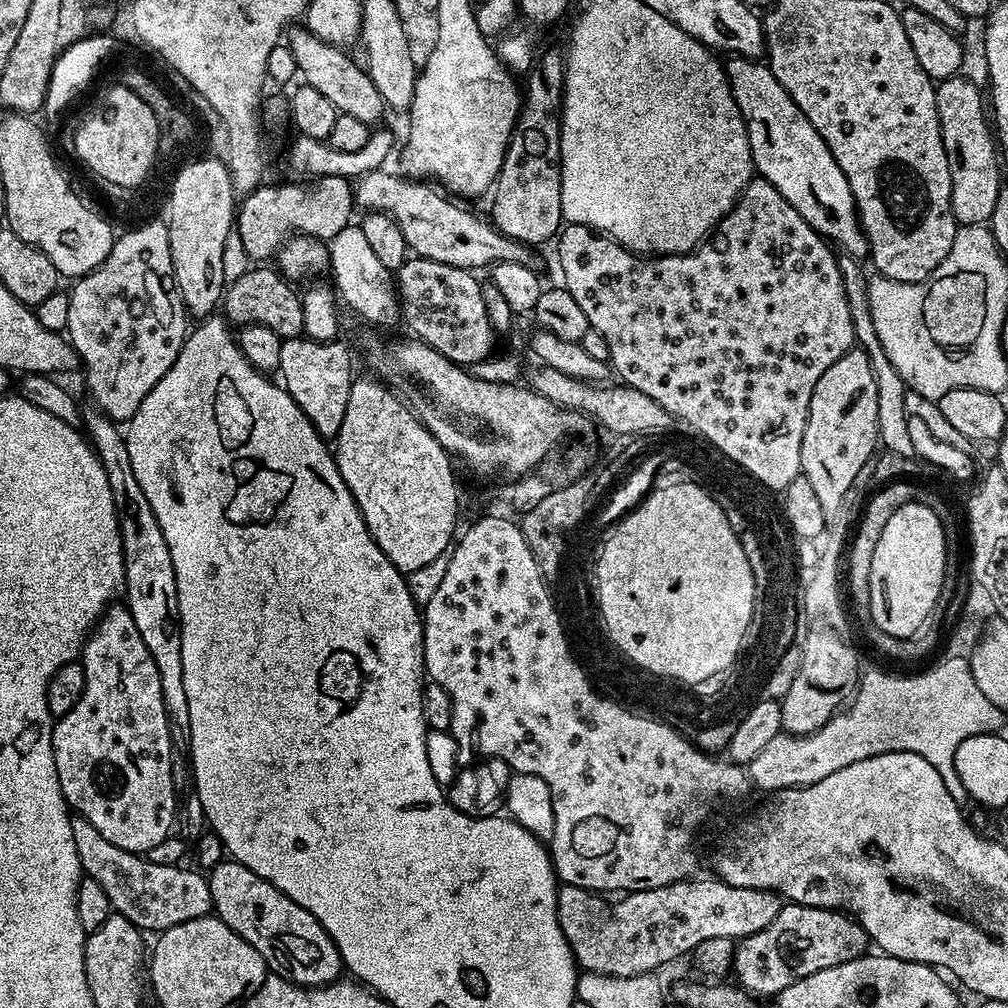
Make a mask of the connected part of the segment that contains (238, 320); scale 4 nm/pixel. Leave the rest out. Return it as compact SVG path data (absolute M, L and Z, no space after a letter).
M268 266L251 267L246 274L229 283L222 298L222 312L225 319L234 326L255 323L264 325L274 330L281 339L303 335L299 293L294 292L295 287L277 269L264 267Z

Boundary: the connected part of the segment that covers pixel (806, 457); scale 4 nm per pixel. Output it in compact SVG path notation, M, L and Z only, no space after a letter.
M853 346L822 378L818 378L818 386L814 386L814 394L810 398L810 410L806 430L802 434L802 450L800 451L800 470L808 479L815 492L820 492L818 502L824 500L822 508L832 508L836 500L843 500L846 490L854 483L858 470L866 460L873 456L878 448L878 386L875 385L874 370L870 358L859 346Z

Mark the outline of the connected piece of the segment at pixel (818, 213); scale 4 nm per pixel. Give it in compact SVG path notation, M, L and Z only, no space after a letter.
M732 56L726 64L728 74L728 85L736 99L738 110L744 119L744 125L748 131L750 138L750 150L752 151L752 167L766 182L770 182L770 186L774 186L778 190L778 194L782 194L782 198L786 198L786 202L790 202L790 206L794 206L794 210L798 210L798 214L803 220L813 228L815 232L819 232L825 240L831 242L841 253L864 258L869 255L868 236L864 233L864 227L860 225L860 215L856 212L856 203L854 202L854 194L850 190L850 182L846 182L846 174L842 174L842 166L838 166L838 162L834 158L834 154L830 154L830 150L826 146L826 142L822 138L822 134L818 134L818 130L814 130L814 126L810 126L810 118L806 118L806 114L802 114L802 110L794 102L794 98L790 98L790 94L786 90L786 86L782 86L782 82L778 82L778 78L774 78L771 68L767 63L761 62L756 58L745 58L742 56Z

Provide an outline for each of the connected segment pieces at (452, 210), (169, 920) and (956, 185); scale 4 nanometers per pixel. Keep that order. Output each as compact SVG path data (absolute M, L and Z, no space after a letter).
M388 171L367 172L359 177L354 184L355 203L368 212L385 212L387 216L392 216L402 229L402 238L406 238L409 249L419 259L446 262L446 266L469 270L487 269L502 262L533 263L533 249L529 245L502 235L485 217L484 221L482 217L467 212L462 205L455 204L460 202L449 198L423 179L407 174L399 176L396 172Z
M79 814L72 816L72 829L74 850L80 859L83 875L98 882L98 886L106 890L106 898L110 898L113 909L134 922L136 928L148 934L159 934L170 926L202 918L213 911L210 886L203 875L199 876L199 871L191 872L185 866L174 864L162 866L150 862L147 855L122 850L114 846L114 842L106 842L106 838L90 826L88 819Z
M957 74L948 80L936 84L936 105L942 130L942 142L946 146L946 154L950 162L952 175L952 213L956 215L957 225L988 224L998 199L1000 179L1000 160L998 155L998 140L994 135L993 125L984 117L986 112L986 96L980 93L980 88L972 80L967 80L964 74Z

